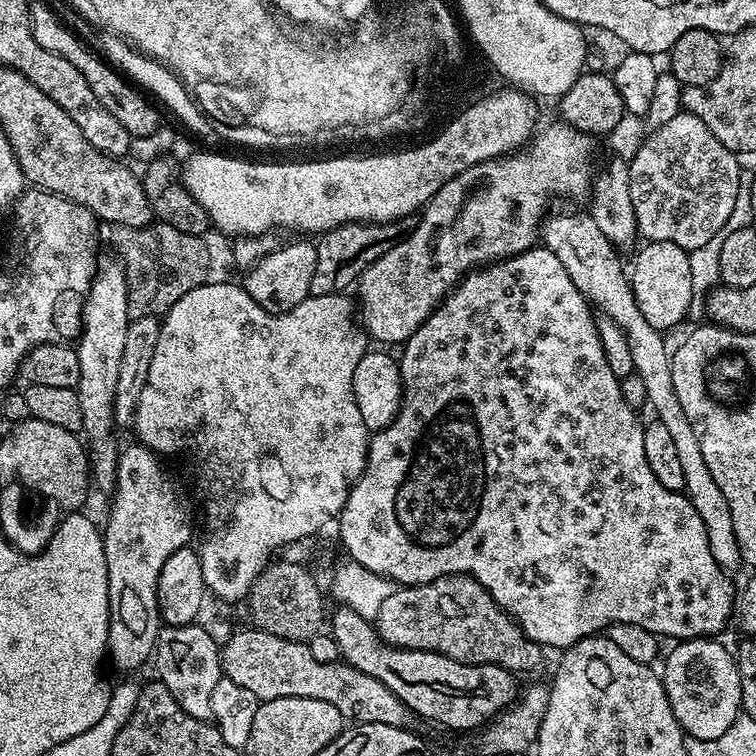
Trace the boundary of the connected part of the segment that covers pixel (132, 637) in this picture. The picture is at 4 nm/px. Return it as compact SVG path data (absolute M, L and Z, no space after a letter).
M132 442L120 453L116 467L116 487L110 493L112 509L108 521L102 524L106 574L108 575L108 655L107 659L120 672L132 672L153 659L156 640L160 637L162 621L158 610L158 574L166 566L166 558L174 550L182 550L193 543L192 508L186 497L180 493L172 476L163 468L161 457L139 442Z

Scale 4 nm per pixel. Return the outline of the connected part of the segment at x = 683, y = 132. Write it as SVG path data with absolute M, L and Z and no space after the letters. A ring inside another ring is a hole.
M683 110L670 118L666 126L647 134L648 141L628 160L630 202L634 202L637 233L645 241L674 242L687 250L706 246L706 242L726 225L738 198L738 190L742 187L737 153L722 146L722 142L710 134L702 118L694 118L694 114Z

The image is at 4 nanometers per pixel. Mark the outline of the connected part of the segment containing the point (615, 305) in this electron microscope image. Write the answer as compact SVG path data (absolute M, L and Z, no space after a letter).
M564 212L561 216L551 216L549 215L542 224L543 247L549 248L558 258L558 262L562 262L562 266L566 266L566 274L570 274L574 286L578 286L578 290L593 309L600 311L601 308L604 311L603 315L613 324L617 324L626 334L626 342L630 342L630 358L634 358L635 375L640 376L646 388L647 407L652 407L656 411L655 419L662 426L666 426L666 431L670 433L670 438L674 441L674 447L676 447L678 459L682 465L683 493L688 497L690 506L694 506L694 510L698 510L698 518L702 518L702 526L706 526L706 538L710 538L710 554L714 554L714 562L718 562L718 566L722 569L733 570L732 568L741 567L738 538L734 538L734 520L730 518L730 506L727 505L722 490L718 490L718 482L714 482L714 474L710 474L710 466L706 466L706 458L702 458L702 450L698 447L694 426L686 418L686 413L682 411L682 402L678 402L678 394L674 394L670 344L668 348L667 342L663 340L665 337L662 332L654 329L643 318L642 312L635 302L634 290L631 288L626 264L624 266L623 262L620 261L621 253L608 241L606 234L602 234L602 230L598 230L598 222L594 222L591 214L584 213L583 216L580 212Z

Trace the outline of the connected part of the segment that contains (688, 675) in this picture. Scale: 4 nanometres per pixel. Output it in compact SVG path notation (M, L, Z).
M701 638L698 640L681 640L671 645L672 649L663 657L664 672L662 668L662 679L664 682L664 689L666 690L666 698L670 702L670 710L674 710L674 718L680 724L680 729L685 734L685 737L692 737L694 739L718 739L726 732L731 724L741 715L742 709L740 703L742 702L742 682L738 682L738 666L736 665L736 657L731 651L728 652L719 644L719 639L716 638Z

